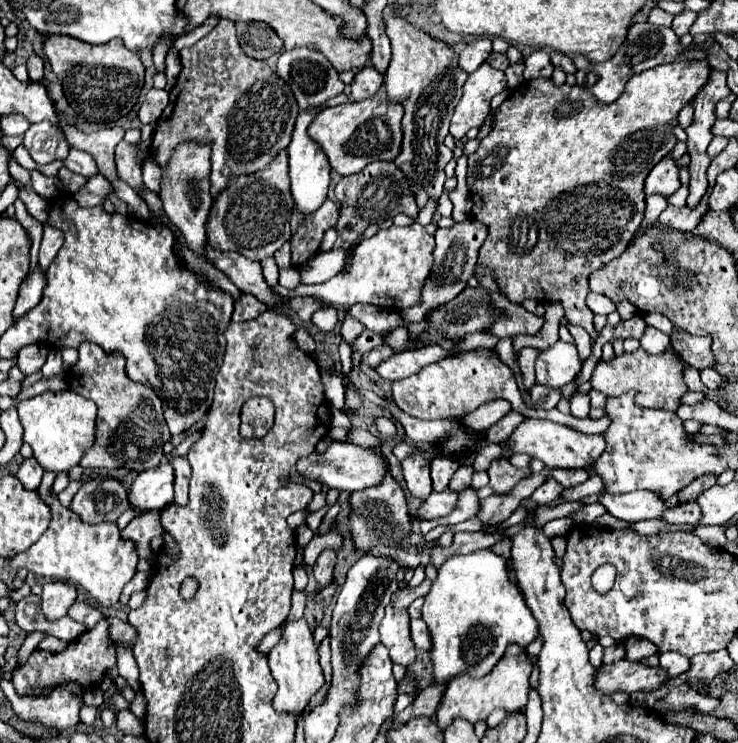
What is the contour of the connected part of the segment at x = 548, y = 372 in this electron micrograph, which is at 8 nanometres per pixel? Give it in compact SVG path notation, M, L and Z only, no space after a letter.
M557 342L547 350L539 352L535 362L537 382L551 388L569 384L581 372L583 360L579 358L575 342Z

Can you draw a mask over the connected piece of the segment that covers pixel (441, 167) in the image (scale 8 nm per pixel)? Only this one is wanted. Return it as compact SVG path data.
M389 6L383 12L387 36L393 46L393 58L385 72L385 90L391 104L401 104L405 108L403 116L403 144L395 158L397 168L409 178L415 202L425 208L429 200L439 200L443 194L445 164L453 158L453 152L443 144L449 134L451 114L463 94L463 84L467 74L455 66L455 50L445 42L433 40L429 34L417 30L403 18L399 18Z

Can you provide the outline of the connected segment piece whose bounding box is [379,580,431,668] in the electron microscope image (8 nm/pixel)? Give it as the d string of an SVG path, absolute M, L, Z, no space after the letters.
M425 580L421 586L417 588L399 588L395 592L395 598L391 598L391 604L385 610L383 622L379 626L381 632L381 644L389 650L389 656L395 664L401 664L405 668L409 668L415 662L415 646L411 642L409 636L409 614L407 614L407 606L419 598L427 594L429 588L429 580Z

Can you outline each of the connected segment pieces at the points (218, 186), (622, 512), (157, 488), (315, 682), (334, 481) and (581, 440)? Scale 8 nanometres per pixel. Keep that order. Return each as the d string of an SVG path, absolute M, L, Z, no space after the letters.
M227 18L219 20L219 24L195 46L183 48L179 58L183 68L177 78L177 84L171 90L171 100L157 122L149 154L161 168L165 168L171 160L173 150L183 142L197 142L201 146L211 146L209 184L211 196L217 198L227 188L229 178L239 174L253 174L267 168L271 160L289 146L295 120L299 116L299 108L295 96L291 94L291 88L283 80L279 80L269 66L265 66L261 60L249 58L241 50L235 32L235 22L229 22Z
M639 490L639 492L619 494L619 496L603 492L599 502L607 508L609 514L627 522L661 518L669 510L663 496L649 490Z
M171 462L159 464L157 468L141 472L131 490L129 502L139 510L159 510L173 502L173 484L175 484L175 470Z
M305 620L289 622L283 630L283 640L267 654L273 678L279 684L279 690L273 698L273 706L279 714L293 714L295 718L301 718L301 714L309 708L311 698L323 688L325 676L319 666L319 654L317 646L311 638L311 630Z
M331 442L331 446L323 454L313 452L305 458L299 458L295 468L303 480L315 480L319 484L325 484L327 488L353 492L353 490L365 490L367 486L379 484L383 472L387 472L387 460L381 452L375 452L371 448L353 446L347 442Z
M525 418L525 422L521 422L503 442L503 446L509 454L529 454L531 458L539 458L541 462L545 462L547 468L587 468L603 454L605 440L603 436L583 434L571 426L557 424L551 420Z

